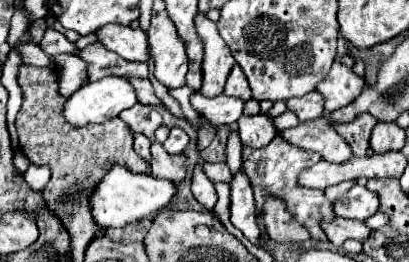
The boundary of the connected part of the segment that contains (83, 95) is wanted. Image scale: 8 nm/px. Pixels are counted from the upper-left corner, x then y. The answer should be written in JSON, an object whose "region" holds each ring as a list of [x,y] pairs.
{"region":[[[105,77],[79,87],[63,107],[63,117],[71,127],[103,123],[135,105],[133,87],[125,77]]]}

